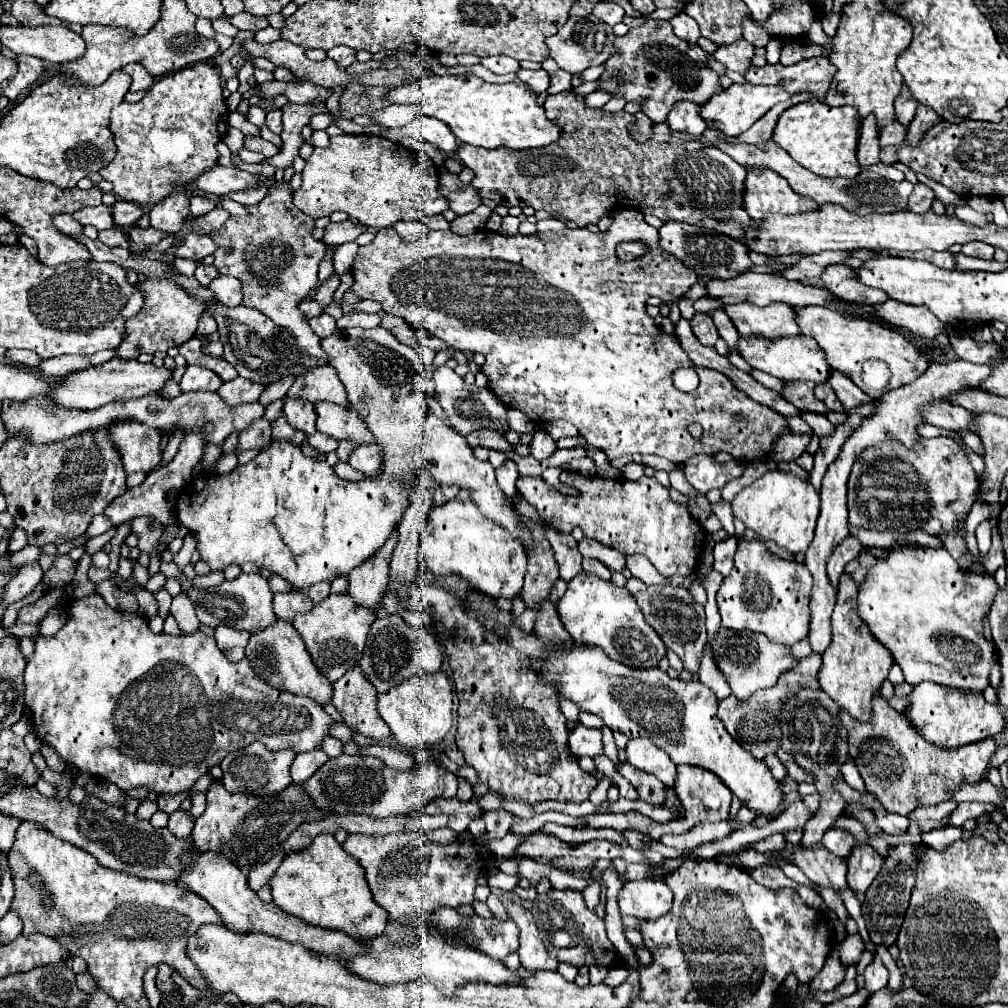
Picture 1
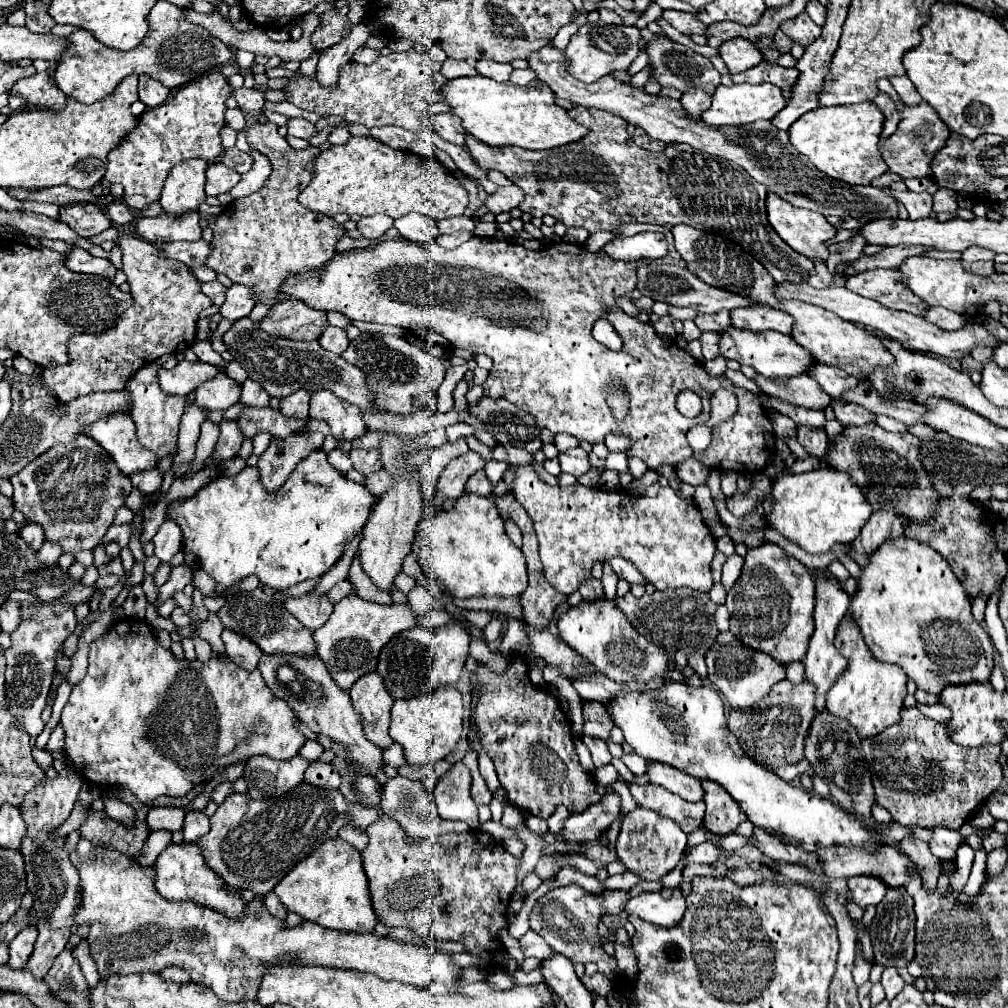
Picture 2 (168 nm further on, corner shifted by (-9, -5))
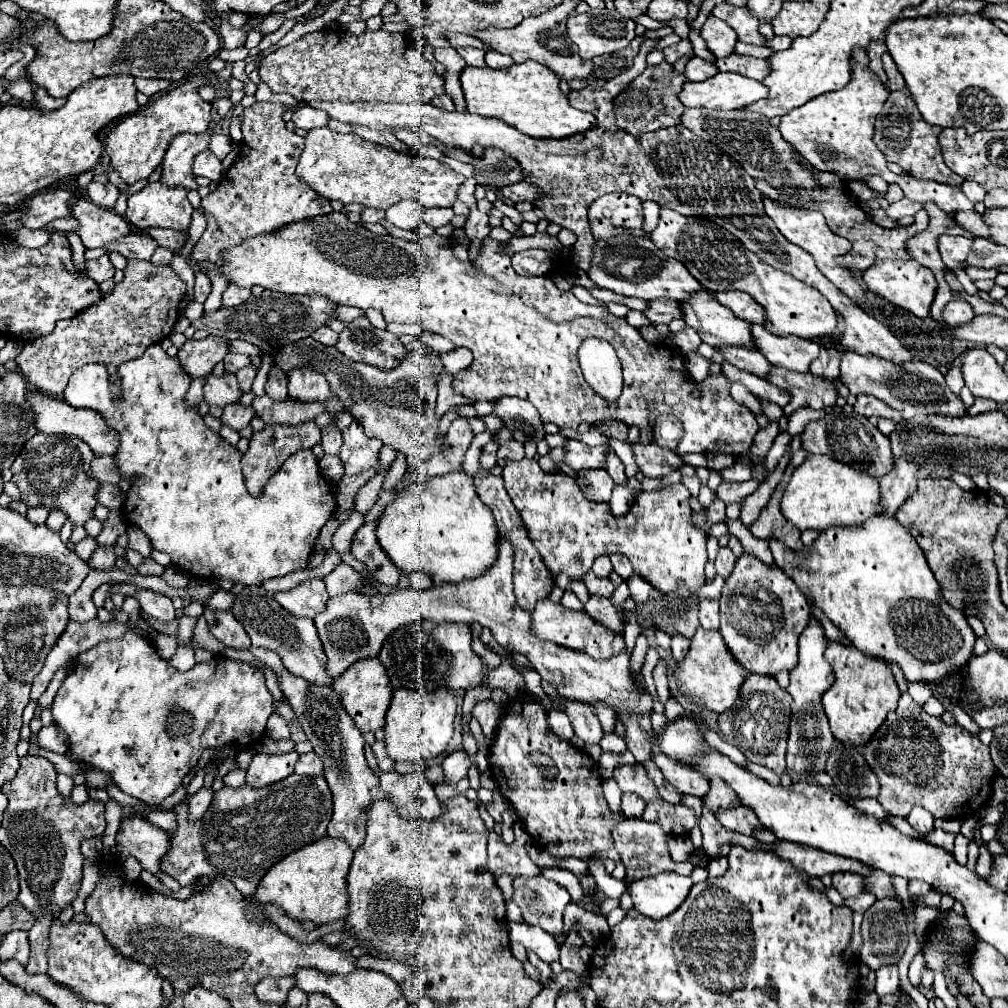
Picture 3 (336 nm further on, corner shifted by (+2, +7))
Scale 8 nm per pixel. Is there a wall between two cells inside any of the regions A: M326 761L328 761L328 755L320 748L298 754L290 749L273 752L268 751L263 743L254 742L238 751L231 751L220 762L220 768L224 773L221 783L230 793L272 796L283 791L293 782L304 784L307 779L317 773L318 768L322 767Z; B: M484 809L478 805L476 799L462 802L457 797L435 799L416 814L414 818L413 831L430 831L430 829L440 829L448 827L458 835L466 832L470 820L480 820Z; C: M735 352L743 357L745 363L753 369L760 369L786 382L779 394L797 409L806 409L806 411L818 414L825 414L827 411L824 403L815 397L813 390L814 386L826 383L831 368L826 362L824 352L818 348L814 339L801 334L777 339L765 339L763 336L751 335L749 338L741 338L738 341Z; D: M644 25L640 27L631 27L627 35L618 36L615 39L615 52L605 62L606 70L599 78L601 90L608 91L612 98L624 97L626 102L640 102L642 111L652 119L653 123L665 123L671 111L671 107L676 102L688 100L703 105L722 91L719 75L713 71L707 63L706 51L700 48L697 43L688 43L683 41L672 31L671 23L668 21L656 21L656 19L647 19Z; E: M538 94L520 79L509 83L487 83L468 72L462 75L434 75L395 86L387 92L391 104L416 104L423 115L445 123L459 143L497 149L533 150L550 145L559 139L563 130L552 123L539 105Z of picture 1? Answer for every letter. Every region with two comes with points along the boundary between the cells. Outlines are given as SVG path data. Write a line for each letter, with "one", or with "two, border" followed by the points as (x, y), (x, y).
A: two, border (296, 753), (289, 766), (292, 782)
B: one
C: two, border (786, 382), (810, 381), (814, 385)
D: one
E: one

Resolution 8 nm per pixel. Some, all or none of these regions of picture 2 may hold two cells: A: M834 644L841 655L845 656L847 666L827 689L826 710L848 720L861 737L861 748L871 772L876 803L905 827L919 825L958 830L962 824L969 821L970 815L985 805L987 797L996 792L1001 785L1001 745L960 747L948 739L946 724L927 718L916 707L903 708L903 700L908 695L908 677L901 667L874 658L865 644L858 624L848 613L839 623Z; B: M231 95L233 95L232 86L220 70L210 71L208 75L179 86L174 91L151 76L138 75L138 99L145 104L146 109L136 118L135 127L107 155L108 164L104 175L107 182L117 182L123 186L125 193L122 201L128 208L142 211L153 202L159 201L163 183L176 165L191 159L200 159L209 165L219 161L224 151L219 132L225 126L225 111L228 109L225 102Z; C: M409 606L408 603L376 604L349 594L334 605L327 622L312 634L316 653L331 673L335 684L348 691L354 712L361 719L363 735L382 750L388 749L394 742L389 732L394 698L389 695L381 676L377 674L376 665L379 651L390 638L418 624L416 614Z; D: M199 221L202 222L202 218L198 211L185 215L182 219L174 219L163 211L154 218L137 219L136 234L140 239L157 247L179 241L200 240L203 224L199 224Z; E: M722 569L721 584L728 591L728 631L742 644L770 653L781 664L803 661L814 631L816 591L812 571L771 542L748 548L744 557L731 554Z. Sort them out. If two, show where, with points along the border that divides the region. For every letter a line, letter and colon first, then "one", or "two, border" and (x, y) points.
A: two, border (902, 706), (899, 711), (900, 719), (898, 721), (885, 727), (877, 734), (862, 739)
B: two, border (172, 91), (159, 105), (146, 108)
C: two, border (375, 671), (371, 670), (361, 675), (350, 686), (348, 691)
D: one
E: two, border (744, 557), (738, 578), (727, 590)

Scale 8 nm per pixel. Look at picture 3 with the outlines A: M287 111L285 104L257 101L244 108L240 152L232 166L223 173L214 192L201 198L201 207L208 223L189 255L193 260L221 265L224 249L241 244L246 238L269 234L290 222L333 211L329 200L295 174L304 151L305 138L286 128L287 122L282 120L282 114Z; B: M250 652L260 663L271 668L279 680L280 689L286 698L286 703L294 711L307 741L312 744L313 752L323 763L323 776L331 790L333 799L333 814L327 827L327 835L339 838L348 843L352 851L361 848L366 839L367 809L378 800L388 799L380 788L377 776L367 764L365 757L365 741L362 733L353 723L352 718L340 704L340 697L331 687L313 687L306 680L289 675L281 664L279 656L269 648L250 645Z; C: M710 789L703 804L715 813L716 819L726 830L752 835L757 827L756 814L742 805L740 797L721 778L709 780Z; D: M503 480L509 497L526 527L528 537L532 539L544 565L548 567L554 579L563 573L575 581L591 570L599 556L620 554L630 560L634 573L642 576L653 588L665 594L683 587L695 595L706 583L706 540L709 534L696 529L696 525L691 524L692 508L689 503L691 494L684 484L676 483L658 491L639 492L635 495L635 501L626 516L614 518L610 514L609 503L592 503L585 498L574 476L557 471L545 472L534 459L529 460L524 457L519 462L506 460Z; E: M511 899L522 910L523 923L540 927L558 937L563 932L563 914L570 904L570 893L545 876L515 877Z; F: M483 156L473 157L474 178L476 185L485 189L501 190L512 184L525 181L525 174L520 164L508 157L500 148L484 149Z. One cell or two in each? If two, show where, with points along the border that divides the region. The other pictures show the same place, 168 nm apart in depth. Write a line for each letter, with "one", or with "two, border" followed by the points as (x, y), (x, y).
A: one
B: one
C: two, border (741, 805), (720, 807), (715, 812)
D: one
E: one
F: one

